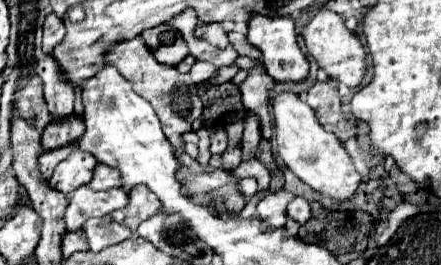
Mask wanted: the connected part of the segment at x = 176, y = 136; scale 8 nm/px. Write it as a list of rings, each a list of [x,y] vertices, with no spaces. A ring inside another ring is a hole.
[[[141,37],[117,43],[117,47],[113,47],[113,51],[105,59],[107,59],[109,65],[115,65],[119,69],[119,73],[127,81],[133,83],[133,89],[135,89],[137,95],[141,95],[143,99],[147,99],[153,105],[155,113],[161,119],[161,127],[163,127],[165,137],[169,139],[169,143],[177,151],[181,151],[185,147],[181,135],[187,133],[187,131],[191,131],[193,121],[197,117],[201,117],[201,113],[203,113],[203,103],[197,97],[197,87],[191,81],[189,73],[183,75],[175,67],[165,67],[165,65],[157,63],[153,59],[153,53],[145,47],[145,43],[143,43]]]

